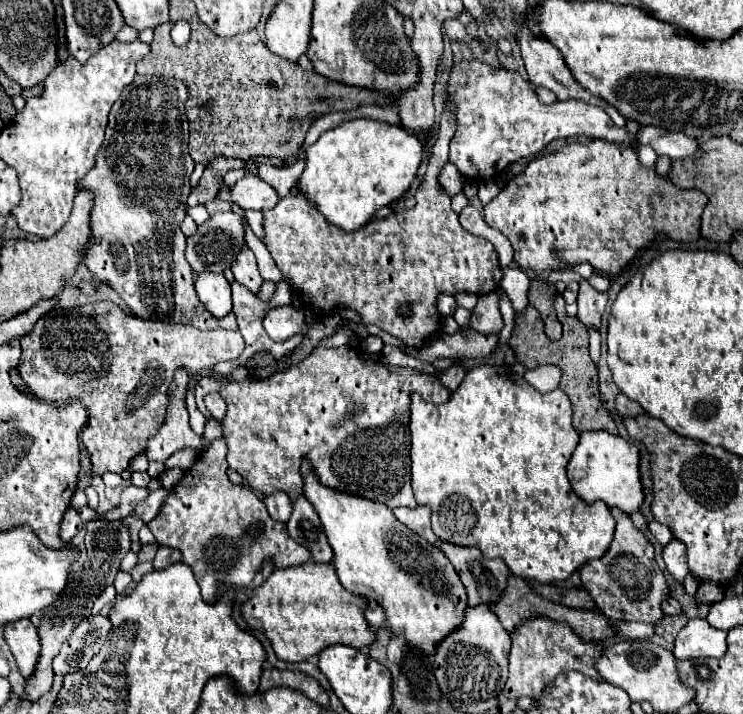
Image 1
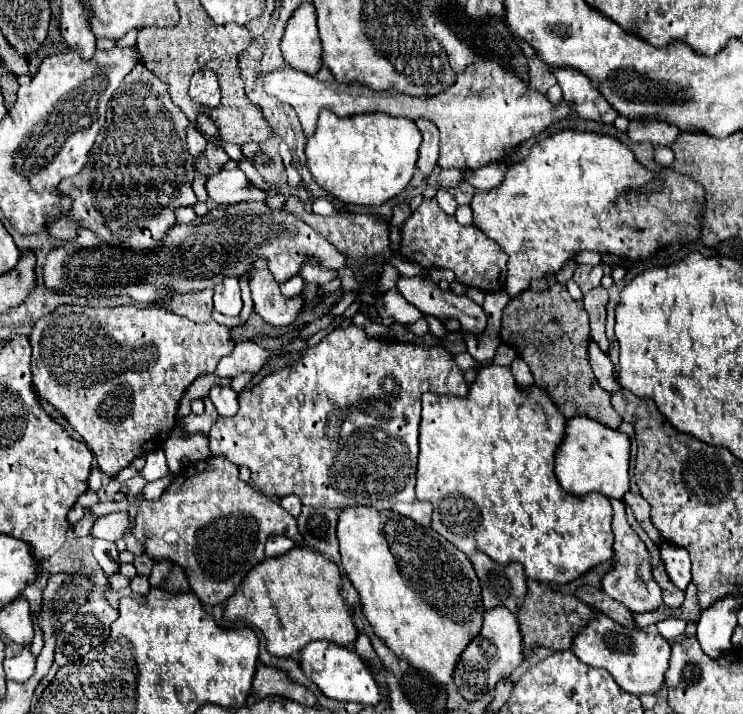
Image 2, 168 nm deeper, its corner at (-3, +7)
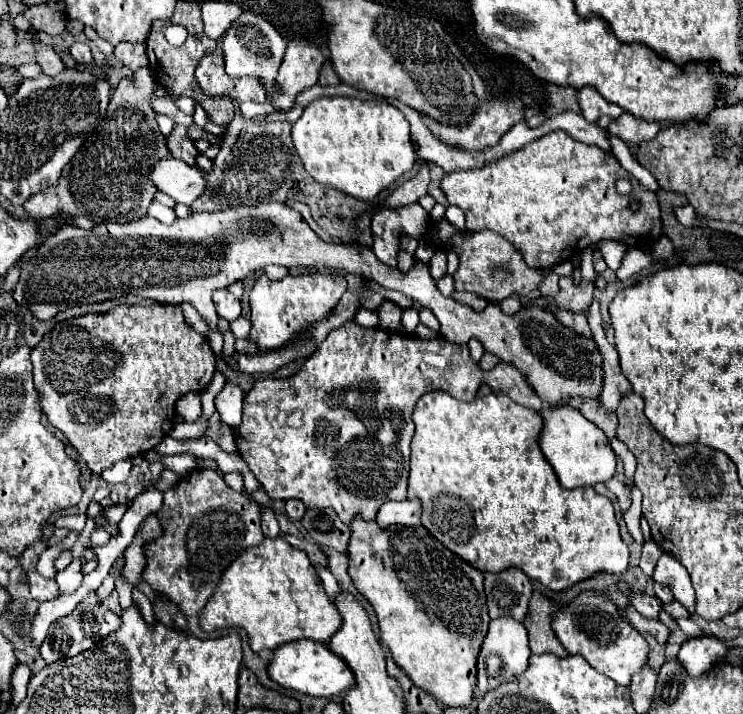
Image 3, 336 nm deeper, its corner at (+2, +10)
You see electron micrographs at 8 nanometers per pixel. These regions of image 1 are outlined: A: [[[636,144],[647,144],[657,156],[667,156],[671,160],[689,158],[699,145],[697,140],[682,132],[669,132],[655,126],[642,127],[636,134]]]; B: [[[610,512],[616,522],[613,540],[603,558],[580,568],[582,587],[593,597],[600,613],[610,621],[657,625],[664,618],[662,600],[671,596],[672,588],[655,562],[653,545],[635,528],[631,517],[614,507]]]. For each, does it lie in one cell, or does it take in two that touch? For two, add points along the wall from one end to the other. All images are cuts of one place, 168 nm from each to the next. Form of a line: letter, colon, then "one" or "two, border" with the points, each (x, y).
A: one
B: one

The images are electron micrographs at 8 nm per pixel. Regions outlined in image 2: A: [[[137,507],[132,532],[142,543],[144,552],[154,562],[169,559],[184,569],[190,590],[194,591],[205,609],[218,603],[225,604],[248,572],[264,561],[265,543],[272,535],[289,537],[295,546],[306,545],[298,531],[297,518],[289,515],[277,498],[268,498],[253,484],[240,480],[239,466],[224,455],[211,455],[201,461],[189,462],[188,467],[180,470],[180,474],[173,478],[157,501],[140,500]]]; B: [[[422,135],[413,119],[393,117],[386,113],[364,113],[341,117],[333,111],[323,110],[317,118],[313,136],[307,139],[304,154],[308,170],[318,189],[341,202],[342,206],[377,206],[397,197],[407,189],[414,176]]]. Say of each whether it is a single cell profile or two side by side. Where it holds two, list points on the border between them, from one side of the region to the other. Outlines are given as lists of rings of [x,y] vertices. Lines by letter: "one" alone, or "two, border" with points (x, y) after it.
A: one
B: one

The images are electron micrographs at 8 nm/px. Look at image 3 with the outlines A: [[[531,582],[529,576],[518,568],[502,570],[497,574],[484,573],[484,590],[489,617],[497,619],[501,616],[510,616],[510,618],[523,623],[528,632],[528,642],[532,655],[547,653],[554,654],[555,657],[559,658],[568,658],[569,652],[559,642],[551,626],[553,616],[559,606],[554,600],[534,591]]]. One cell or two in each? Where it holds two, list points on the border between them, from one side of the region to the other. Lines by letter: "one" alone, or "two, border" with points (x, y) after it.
A: two, border (534, 591), (530, 595), (526, 614), (522, 622)

